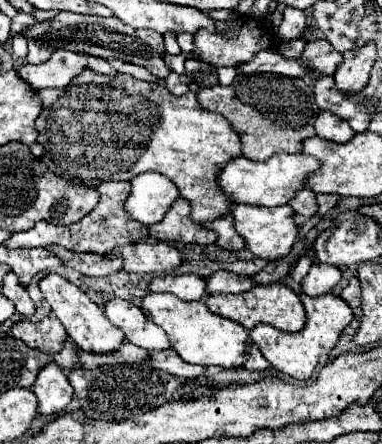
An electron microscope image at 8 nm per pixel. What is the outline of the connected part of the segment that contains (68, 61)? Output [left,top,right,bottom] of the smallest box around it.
[17,49,115,91]

